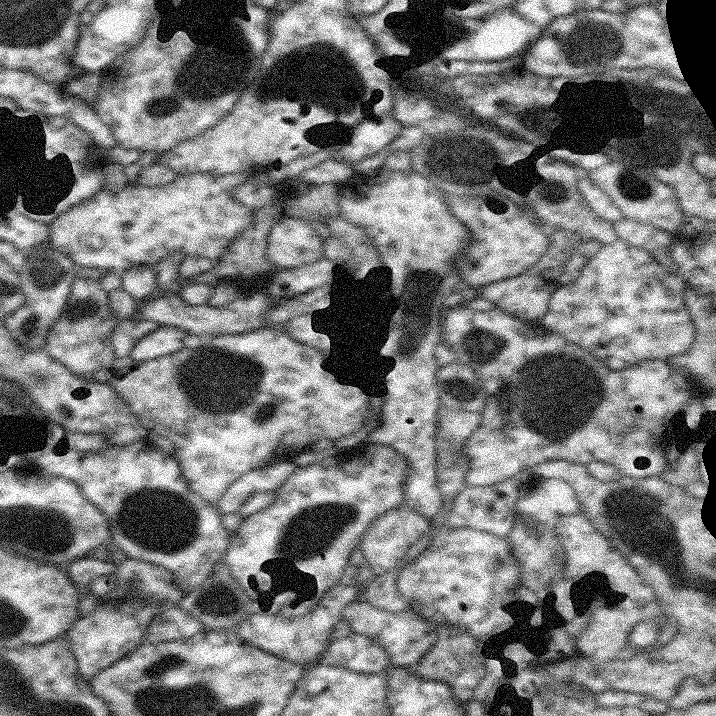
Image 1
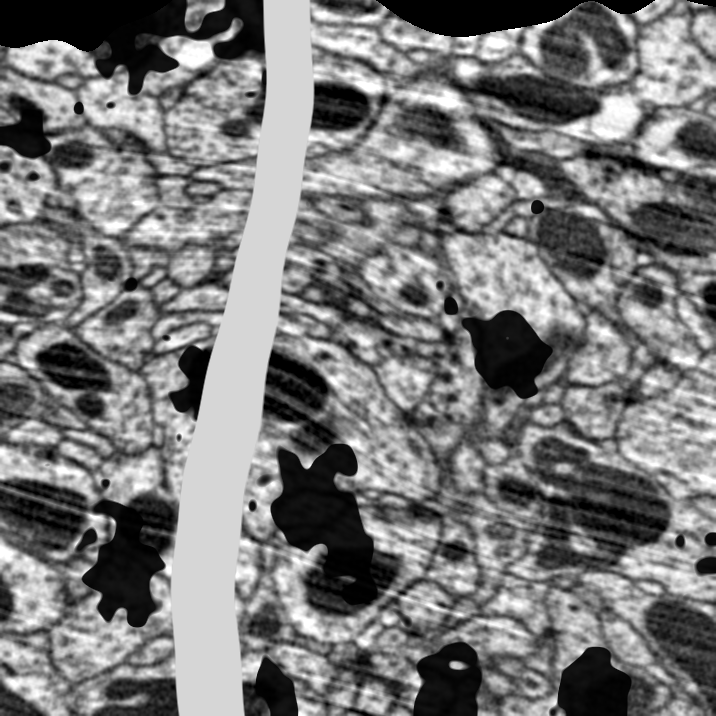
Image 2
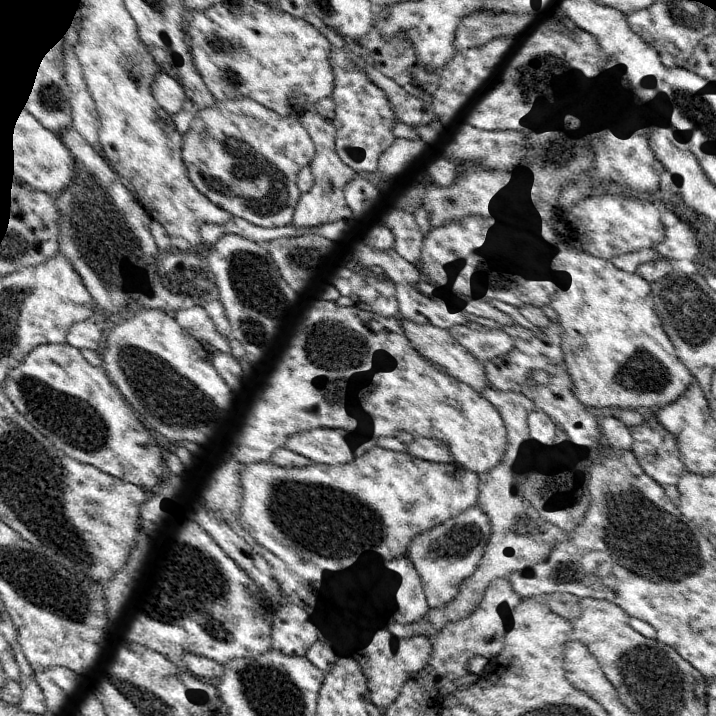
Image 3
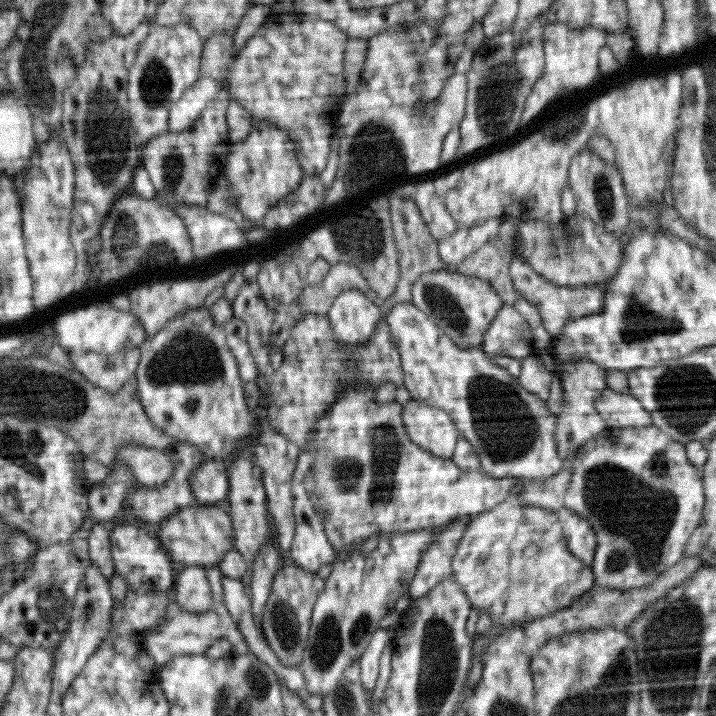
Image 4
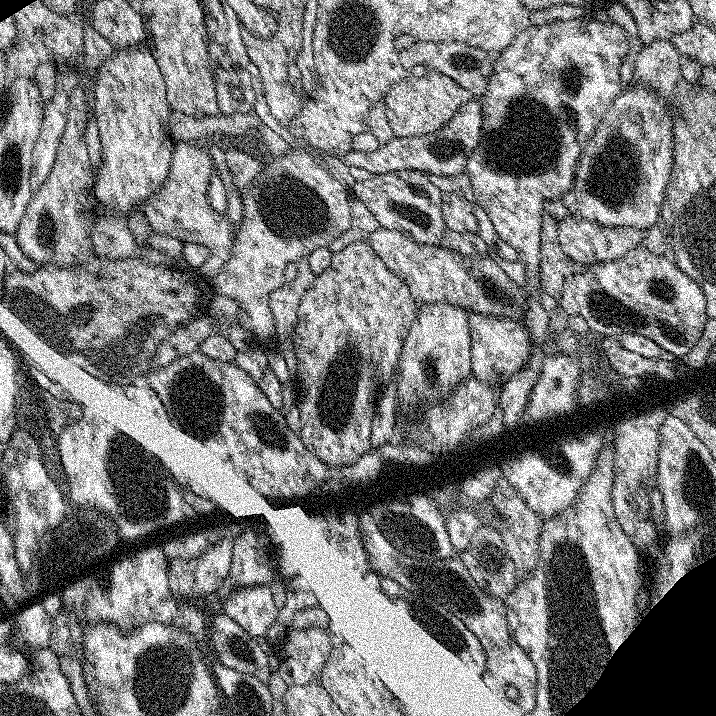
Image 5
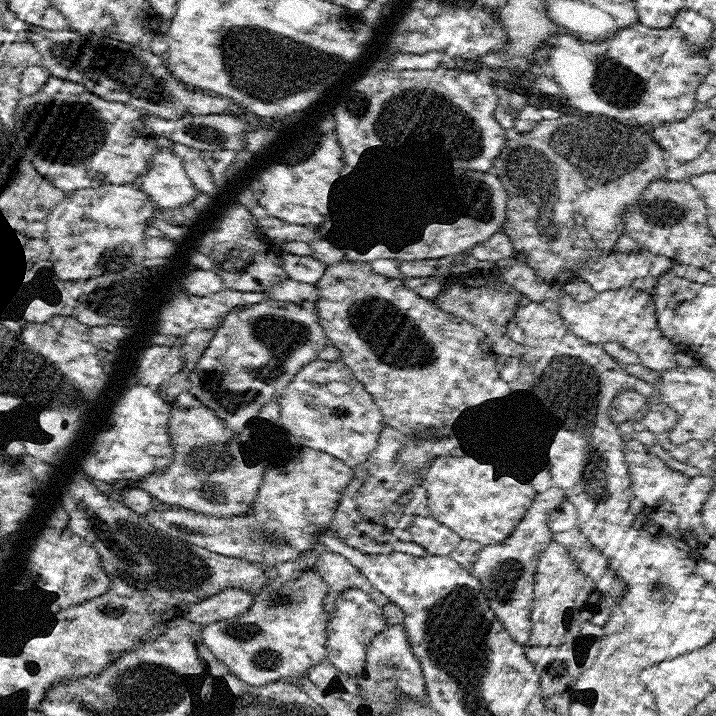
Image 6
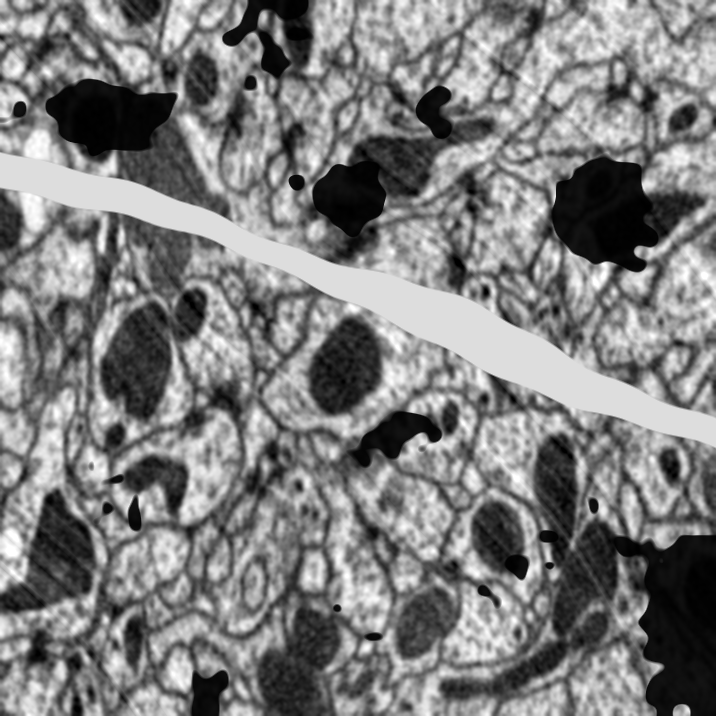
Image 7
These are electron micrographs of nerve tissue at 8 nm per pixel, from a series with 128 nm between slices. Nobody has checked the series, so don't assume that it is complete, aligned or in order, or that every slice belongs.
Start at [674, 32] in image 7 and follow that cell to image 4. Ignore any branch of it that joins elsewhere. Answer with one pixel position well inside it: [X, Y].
[567, 56]

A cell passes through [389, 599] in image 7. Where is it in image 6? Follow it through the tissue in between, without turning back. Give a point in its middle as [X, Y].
[186, 311]

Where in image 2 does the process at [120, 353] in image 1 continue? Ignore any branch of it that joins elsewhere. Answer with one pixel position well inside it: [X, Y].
[301, 325]

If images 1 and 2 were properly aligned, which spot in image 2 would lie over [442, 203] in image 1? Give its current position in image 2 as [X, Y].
[551, 286]

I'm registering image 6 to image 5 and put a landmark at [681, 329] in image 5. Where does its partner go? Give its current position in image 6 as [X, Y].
[222, 640]

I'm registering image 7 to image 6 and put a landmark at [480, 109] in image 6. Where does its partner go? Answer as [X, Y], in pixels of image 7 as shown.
[123, 316]

